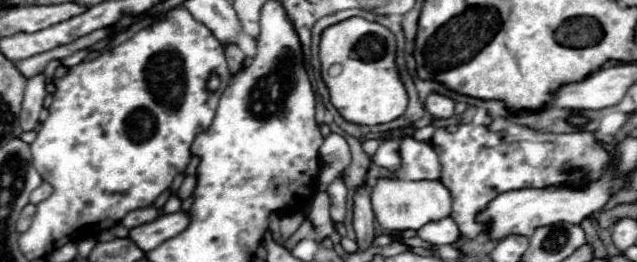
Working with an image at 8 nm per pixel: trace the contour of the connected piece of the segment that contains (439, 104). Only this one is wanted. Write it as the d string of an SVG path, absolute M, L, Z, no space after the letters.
M431 92L425 100L425 108L429 114L433 114L435 118L451 118L453 116L453 98Z

